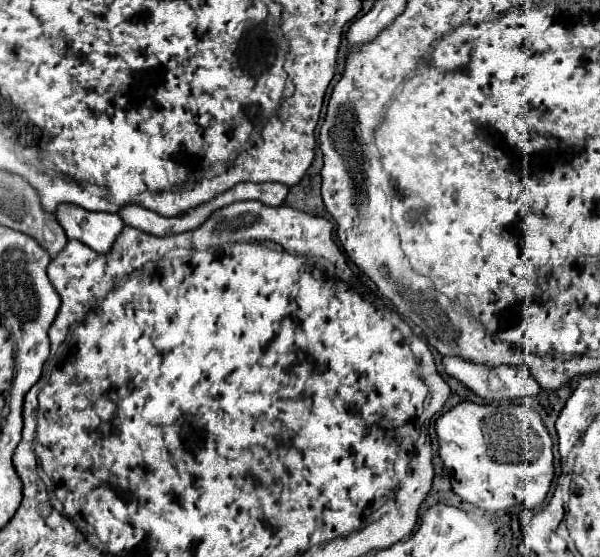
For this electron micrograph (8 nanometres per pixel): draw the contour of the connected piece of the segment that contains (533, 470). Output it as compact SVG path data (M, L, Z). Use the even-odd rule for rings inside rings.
M465 401L443 413L435 423L435 431L439 437L439 457L451 477L453 491L463 501L485 511L503 511L515 505L533 511L545 501L555 473L553 439L541 417L529 405L475 405Z

